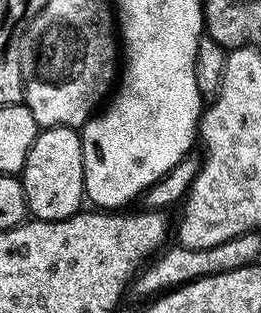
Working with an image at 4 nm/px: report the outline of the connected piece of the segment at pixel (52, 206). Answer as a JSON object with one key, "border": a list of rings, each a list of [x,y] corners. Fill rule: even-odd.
{"border":[[[44,128],[36,135],[21,173],[28,213],[36,220],[64,220],[85,204],[83,138],[73,128]]]}

